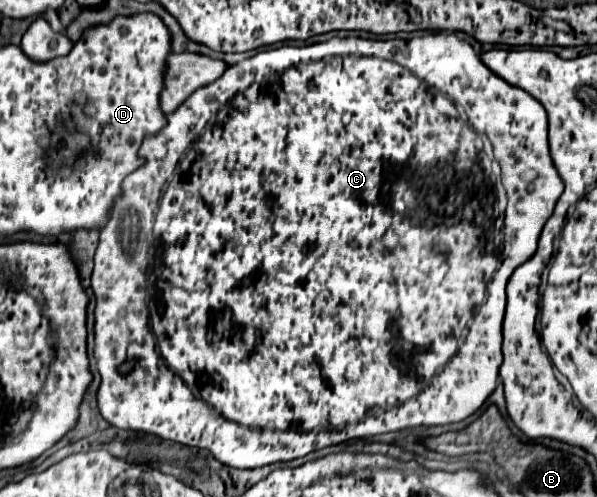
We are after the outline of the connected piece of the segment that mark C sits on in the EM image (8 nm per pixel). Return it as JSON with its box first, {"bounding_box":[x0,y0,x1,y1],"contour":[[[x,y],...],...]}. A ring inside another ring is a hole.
{"bounding_box":[91,34,563,468],"contour":[[[427,34],[411,40],[373,40],[349,36],[331,38],[327,42],[317,42],[301,48],[283,46],[277,50],[265,50],[229,66],[225,74],[213,84],[195,90],[173,114],[167,114],[167,126],[159,134],[145,138],[139,152],[147,160],[147,164],[125,178],[123,198],[115,204],[109,222],[99,234],[95,268],[91,276],[91,288],[97,302],[93,352],[101,374],[97,406],[101,416],[109,424],[121,430],[143,430],[165,440],[205,448],[225,466],[259,468],[273,462],[289,462],[307,456],[309,452],[353,438],[397,432],[413,426],[453,424],[479,410],[489,398],[489,394],[495,390],[499,380],[499,366],[503,362],[501,322],[507,304],[505,286],[513,270],[535,254],[539,234],[549,216],[553,214],[555,204],[563,192],[563,180],[559,178],[557,168],[553,166],[553,158],[549,154],[545,108],[537,100],[529,98],[529,94],[525,94],[521,88],[509,86],[503,78],[497,78],[497,74],[493,74],[481,62],[479,54],[469,42],[459,40],[453,34]],[[492,144],[495,160],[501,164],[501,180],[507,194],[501,264],[499,252],[491,250],[491,242],[489,250],[485,250],[485,238],[489,238],[489,230],[491,226],[495,226],[495,218],[487,216],[487,206],[483,206],[481,202],[481,194],[491,178],[491,160],[485,158],[483,151],[490,150],[489,146]],[[437,166],[441,166],[441,178],[433,174]],[[449,182],[457,182],[457,186],[461,186],[463,182],[463,188],[469,192],[469,202],[465,190],[461,190],[461,202],[465,204],[459,206],[457,202],[449,202]],[[149,234],[153,260],[149,268],[148,293]]]}

